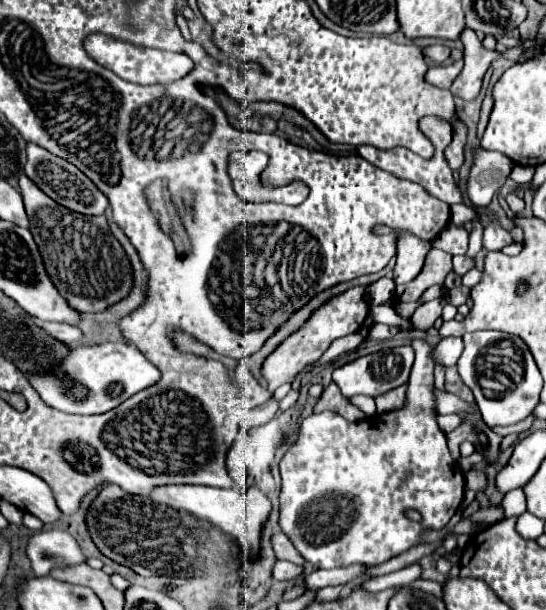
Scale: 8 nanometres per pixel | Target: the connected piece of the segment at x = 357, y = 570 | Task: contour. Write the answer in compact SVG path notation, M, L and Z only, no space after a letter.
M351 565L351 567L341 567L341 569L315 569L313 573L303 577L303 585L307 591L319 591L327 585L341 585L349 583L355 577L363 575L363 565Z

